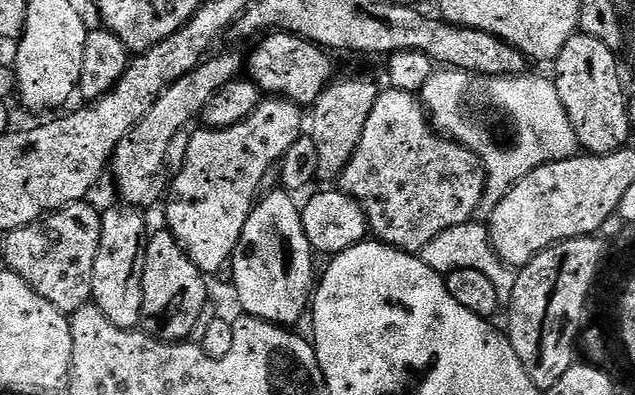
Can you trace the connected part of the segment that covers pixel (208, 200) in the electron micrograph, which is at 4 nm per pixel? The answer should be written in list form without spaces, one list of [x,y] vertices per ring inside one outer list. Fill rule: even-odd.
[[[265,98],[257,109],[243,122],[226,128],[202,127],[201,132],[193,132],[187,146],[187,159],[183,161],[183,170],[172,177],[167,188],[165,204],[165,220],[167,231],[179,242],[183,254],[195,262],[202,274],[217,272],[228,265],[233,258],[233,251],[239,242],[239,234],[243,234],[243,226],[247,226],[247,218],[253,205],[262,191],[261,183],[269,172],[269,167],[276,165],[283,154],[303,135],[302,109],[293,101],[284,98]]]

